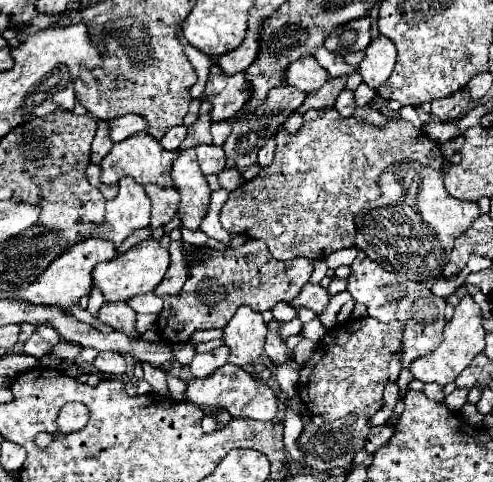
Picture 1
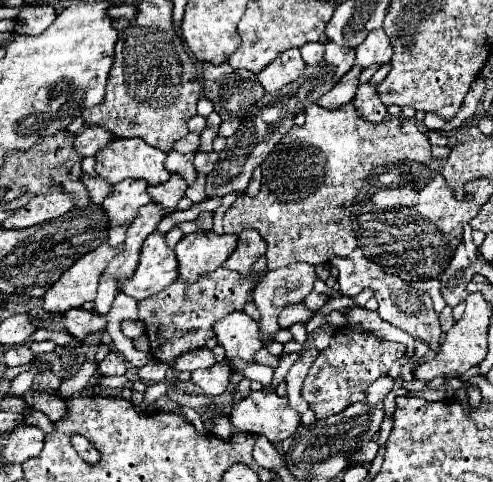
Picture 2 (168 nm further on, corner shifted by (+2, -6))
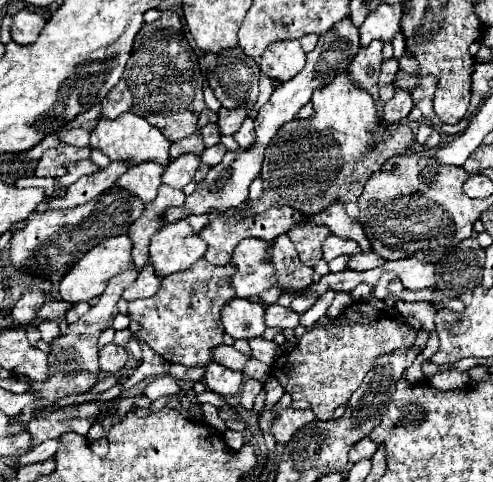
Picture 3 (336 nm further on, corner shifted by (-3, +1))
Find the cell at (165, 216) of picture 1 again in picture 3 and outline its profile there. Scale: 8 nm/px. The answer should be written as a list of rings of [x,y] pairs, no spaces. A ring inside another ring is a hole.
[[[182,154],[180,158],[172,160],[162,176],[162,182],[172,186],[172,188],[178,188],[182,190],[192,178],[194,178],[194,172],[198,170],[200,166],[200,156],[196,154]]]

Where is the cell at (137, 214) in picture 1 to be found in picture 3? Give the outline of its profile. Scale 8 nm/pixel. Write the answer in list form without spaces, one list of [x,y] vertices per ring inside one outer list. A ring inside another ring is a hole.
[[[150,160],[150,162],[142,162],[132,166],[124,176],[120,176],[120,180],[116,182],[120,188],[126,188],[128,192],[140,196],[140,200],[144,204],[148,204],[152,198],[156,198],[160,176],[166,170],[166,166]]]

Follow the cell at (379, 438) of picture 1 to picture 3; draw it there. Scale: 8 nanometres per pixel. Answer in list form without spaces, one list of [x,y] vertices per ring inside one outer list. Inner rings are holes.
[[[362,438],[360,442],[356,442],[352,448],[350,448],[350,462],[360,462],[362,458],[372,458],[376,452],[376,444],[370,440],[370,438]]]

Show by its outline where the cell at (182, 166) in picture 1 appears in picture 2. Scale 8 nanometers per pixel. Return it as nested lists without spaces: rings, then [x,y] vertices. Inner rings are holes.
[[[171,151],[169,157],[165,159],[165,169],[173,175],[179,175],[187,181],[187,185],[193,185],[195,179],[197,179],[197,171],[193,167],[193,153],[187,153],[187,155],[181,155],[181,153],[175,153]]]

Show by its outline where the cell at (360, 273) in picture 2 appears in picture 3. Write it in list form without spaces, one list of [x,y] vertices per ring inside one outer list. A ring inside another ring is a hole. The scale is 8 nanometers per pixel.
[[[328,236],[322,242],[322,258],[330,262],[340,254],[358,254],[358,244],[352,240],[340,240],[338,236]]]

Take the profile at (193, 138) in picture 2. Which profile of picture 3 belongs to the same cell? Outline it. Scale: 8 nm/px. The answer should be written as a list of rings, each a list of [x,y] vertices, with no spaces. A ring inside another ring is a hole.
[[[208,124],[202,128],[202,136],[204,136],[204,144],[206,146],[214,146],[220,142],[220,128],[218,124]]]

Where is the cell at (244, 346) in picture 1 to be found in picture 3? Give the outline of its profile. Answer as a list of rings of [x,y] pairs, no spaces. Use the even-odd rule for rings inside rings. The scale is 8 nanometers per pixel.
[[[234,298],[224,304],[220,314],[222,314],[224,330],[232,338],[250,340],[254,336],[262,336],[262,332],[266,330],[264,306],[260,302]]]

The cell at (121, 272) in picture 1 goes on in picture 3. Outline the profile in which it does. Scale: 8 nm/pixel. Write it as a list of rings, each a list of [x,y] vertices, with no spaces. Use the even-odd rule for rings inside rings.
[[[186,220],[164,224],[150,240],[150,262],[160,278],[188,270],[204,252],[206,242]]]

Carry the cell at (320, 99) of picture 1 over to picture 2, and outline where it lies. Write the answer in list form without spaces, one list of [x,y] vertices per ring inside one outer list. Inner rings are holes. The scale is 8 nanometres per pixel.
[[[359,67],[349,69],[349,71],[339,79],[339,83],[335,83],[335,87],[333,87],[329,93],[325,93],[317,103],[319,103],[321,107],[325,107],[325,109],[337,109],[337,107],[349,103],[349,101],[353,99],[353,95],[355,95],[357,85],[359,85],[359,73],[361,73]]]

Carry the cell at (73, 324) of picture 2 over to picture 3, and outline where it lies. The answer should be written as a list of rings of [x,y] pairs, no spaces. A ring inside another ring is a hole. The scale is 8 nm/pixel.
[[[50,300],[50,302],[44,302],[38,310],[38,318],[40,320],[56,320],[56,318],[64,318],[66,310],[70,308],[72,304],[64,304],[64,302],[56,302],[56,300]]]

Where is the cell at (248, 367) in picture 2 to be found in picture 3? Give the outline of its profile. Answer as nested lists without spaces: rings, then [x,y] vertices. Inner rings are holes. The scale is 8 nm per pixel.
[[[222,344],[220,348],[214,348],[214,358],[218,364],[232,368],[232,370],[240,370],[240,372],[242,372],[244,364],[248,362],[248,356],[238,352],[234,346],[226,346],[226,344]]]

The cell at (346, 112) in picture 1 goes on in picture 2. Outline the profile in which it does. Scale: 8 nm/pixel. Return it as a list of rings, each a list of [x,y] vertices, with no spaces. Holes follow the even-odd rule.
[[[365,83],[365,85],[359,85],[357,87],[357,93],[355,93],[355,99],[351,101],[353,107],[357,109],[357,113],[365,119],[365,121],[371,121],[371,123],[379,123],[385,119],[387,115],[387,107],[381,103],[379,95],[377,95],[377,87]]]

